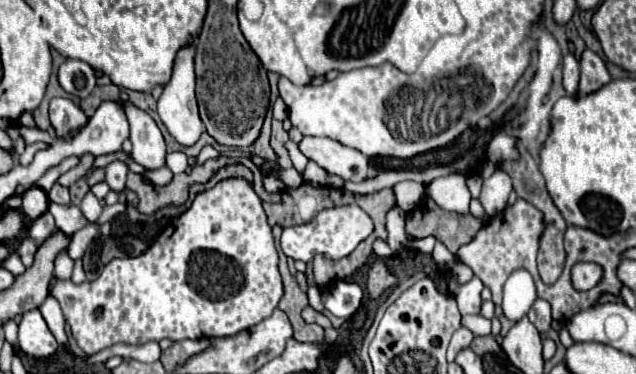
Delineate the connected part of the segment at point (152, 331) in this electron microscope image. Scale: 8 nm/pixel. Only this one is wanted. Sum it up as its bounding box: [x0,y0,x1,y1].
[52,178,282,354]

